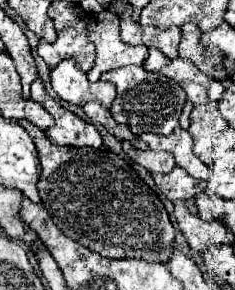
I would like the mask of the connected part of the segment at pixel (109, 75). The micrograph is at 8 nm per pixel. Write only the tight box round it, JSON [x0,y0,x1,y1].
[100,65,186,135]

